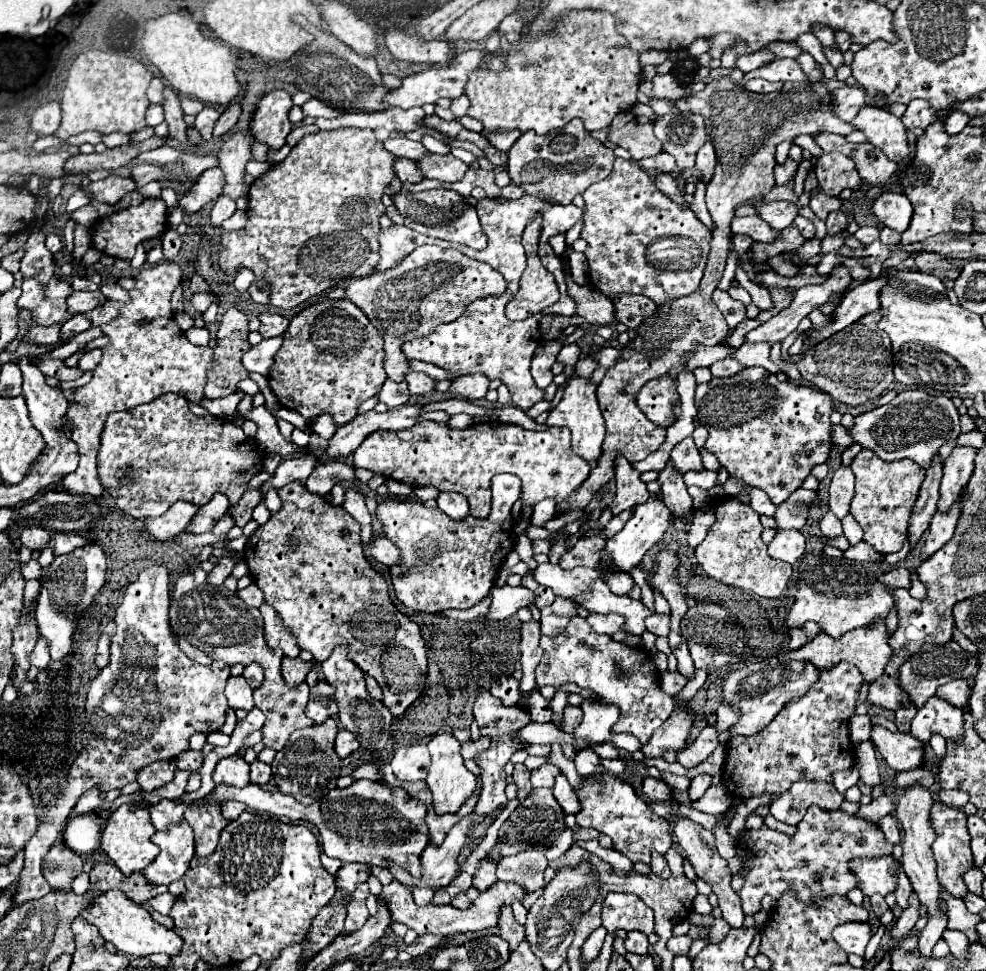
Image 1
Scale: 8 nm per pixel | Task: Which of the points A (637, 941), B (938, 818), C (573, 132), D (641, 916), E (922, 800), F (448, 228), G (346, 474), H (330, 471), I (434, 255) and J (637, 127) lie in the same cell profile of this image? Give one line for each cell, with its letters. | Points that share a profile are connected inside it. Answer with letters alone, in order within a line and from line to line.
A
B
C
D
E
F
G H
I
J

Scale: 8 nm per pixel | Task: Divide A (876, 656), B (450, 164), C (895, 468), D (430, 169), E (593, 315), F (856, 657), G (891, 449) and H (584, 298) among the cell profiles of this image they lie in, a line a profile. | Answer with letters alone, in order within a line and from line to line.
A F
B D
C
E H
G

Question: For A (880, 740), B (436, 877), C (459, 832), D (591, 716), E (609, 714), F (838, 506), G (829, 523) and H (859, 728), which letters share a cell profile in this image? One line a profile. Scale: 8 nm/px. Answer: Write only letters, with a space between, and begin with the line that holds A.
A
B C
D E
F
G
H

